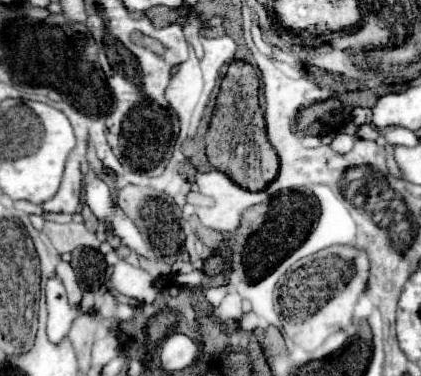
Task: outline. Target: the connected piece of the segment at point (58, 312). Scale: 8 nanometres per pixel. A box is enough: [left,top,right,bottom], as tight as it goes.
[46,275,78,343]

